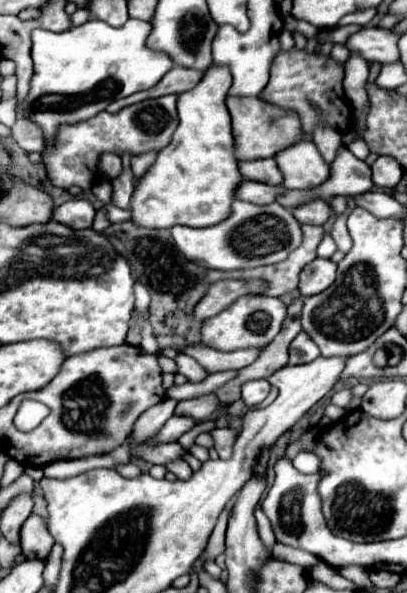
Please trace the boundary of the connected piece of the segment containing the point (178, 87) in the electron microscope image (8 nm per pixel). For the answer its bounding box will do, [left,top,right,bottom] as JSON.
[107,66,203,112]

